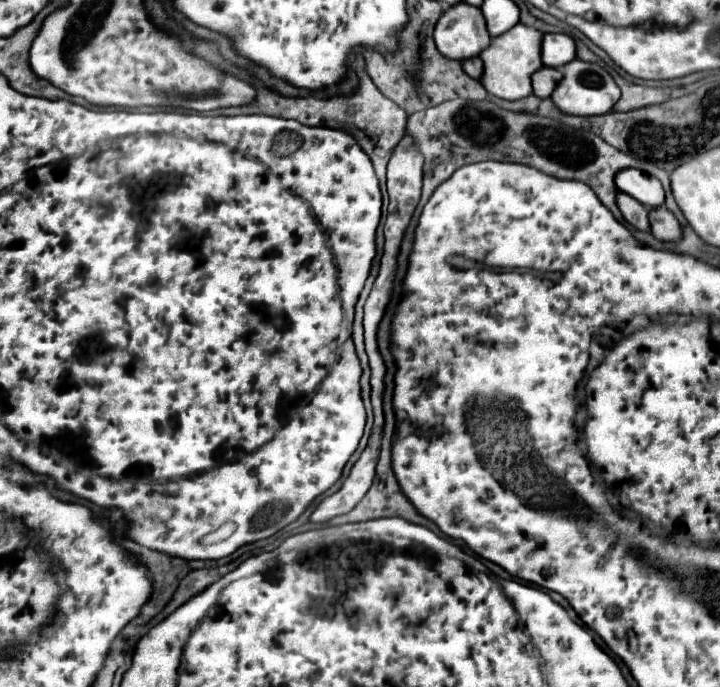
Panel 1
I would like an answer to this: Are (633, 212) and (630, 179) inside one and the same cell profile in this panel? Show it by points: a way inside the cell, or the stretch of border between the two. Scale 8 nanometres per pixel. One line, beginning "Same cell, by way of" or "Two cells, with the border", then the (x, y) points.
Two cells, with the border (619, 192), (623, 192), (628, 196), (632, 196), (632, 198), (635, 198), (640, 204), (643, 204), (644, 206), (646, 206), (646, 208), (649, 209)

